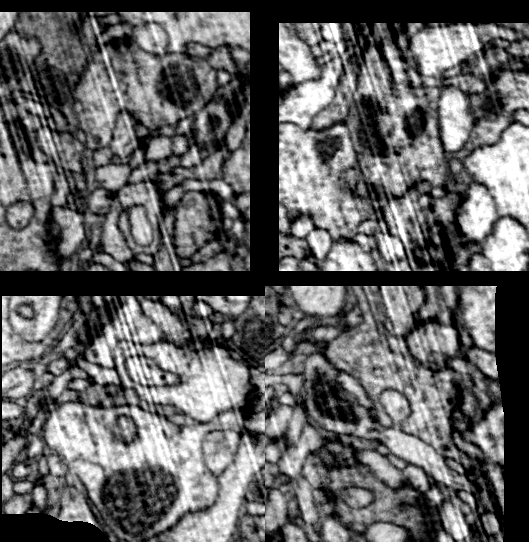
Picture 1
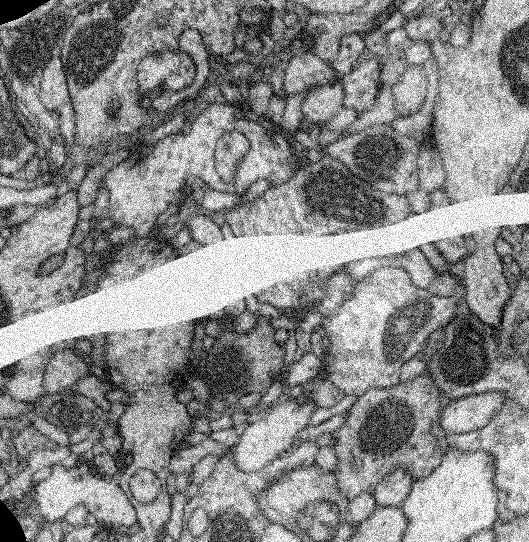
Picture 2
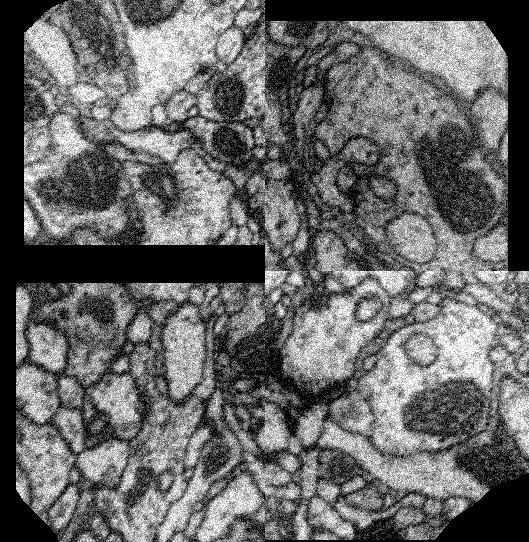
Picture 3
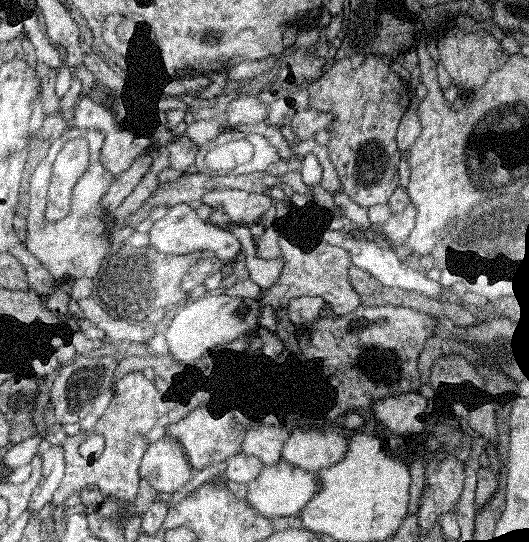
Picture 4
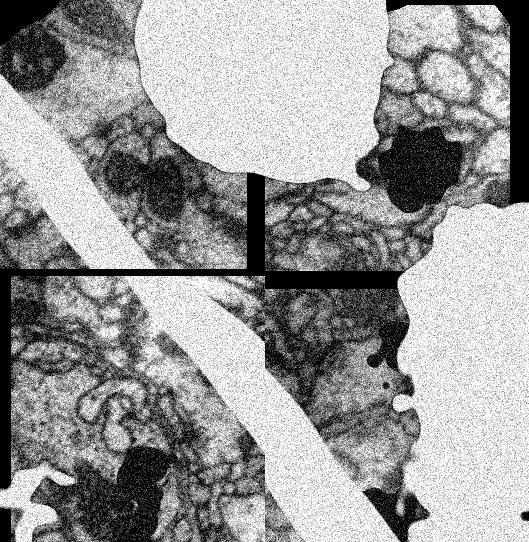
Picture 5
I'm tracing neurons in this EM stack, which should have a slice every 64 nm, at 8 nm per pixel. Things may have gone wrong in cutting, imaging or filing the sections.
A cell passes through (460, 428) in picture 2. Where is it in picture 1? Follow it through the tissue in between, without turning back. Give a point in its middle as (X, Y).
(456, 121)

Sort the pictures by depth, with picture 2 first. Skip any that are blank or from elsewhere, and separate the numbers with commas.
2, 5, 3, 1, 4

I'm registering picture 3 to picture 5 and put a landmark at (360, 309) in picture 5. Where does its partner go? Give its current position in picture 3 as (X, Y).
(265, 327)

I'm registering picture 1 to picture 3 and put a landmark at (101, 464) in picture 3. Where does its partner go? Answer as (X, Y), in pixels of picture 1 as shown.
(441, 350)

